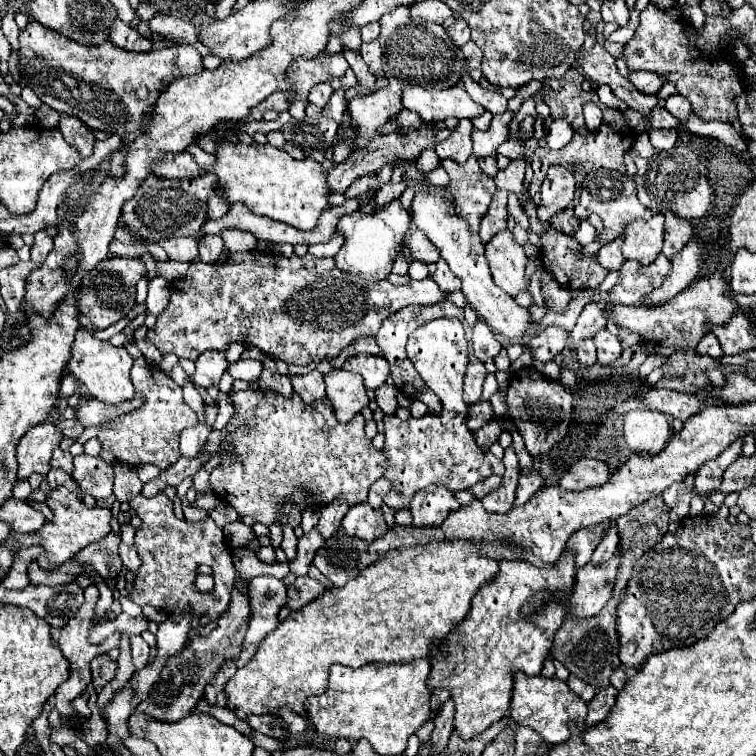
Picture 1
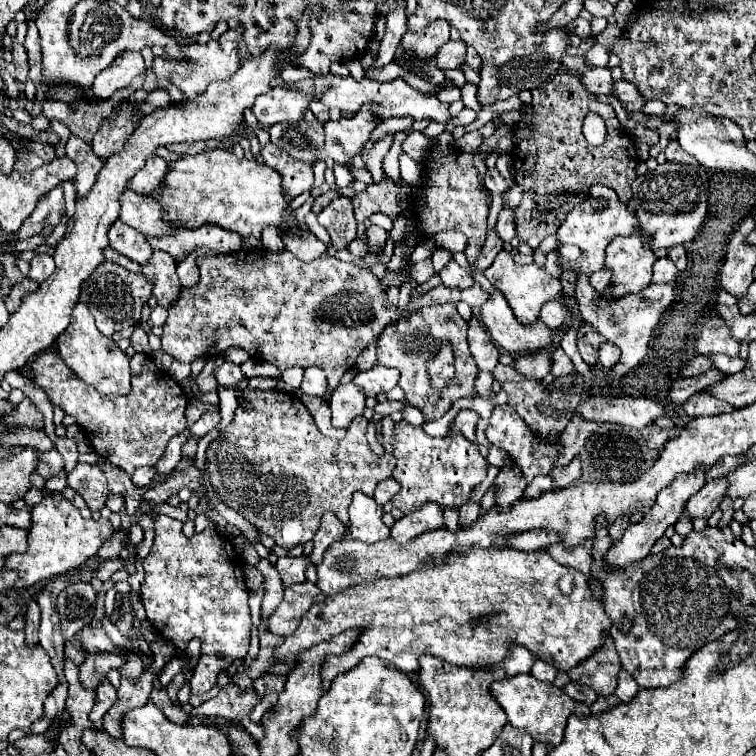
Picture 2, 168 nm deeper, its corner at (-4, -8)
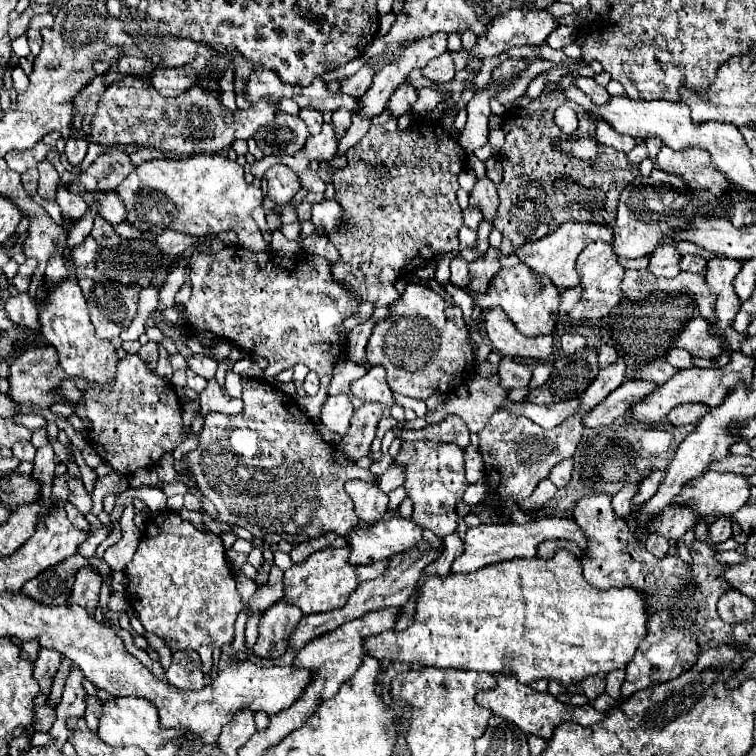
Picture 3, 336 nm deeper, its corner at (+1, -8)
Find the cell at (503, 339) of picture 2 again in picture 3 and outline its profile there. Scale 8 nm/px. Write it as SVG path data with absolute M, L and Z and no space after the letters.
M500 307L484 309L482 315L486 335L500 355L530 359L548 359L552 355L552 335L522 335Z

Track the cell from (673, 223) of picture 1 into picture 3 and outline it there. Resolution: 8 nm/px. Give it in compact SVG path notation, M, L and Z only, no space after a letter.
M684 255L680 261L682 271L694 271L694 273L702 273L704 271L706 261L700 255Z

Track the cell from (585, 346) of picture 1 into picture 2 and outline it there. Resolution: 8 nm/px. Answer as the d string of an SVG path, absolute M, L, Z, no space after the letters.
M579 337L577 339L577 347L579 347L579 353L581 353L581 357L583 357L583 361L587 363L587 365L595 365L597 363L597 355L595 355L595 349L583 339L583 337Z

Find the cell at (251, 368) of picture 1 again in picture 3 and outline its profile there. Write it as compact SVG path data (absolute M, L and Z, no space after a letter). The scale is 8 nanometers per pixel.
M194 355L188 359L188 365L192 371L196 371L198 375L202 375L204 379L214 379L216 375L216 369L218 369L218 361L206 357L206 355Z

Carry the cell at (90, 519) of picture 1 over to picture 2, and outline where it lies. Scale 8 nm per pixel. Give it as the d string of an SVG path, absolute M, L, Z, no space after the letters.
M45 487L43 491L43 499L41 503L37 503L31 511L31 519L33 519L33 539L29 541L29 547L25 553L13 553L5 559L5 567L9 571L17 573L17 581L15 581L15 589L27 589L39 581L57 577L57 575L65 575L73 569L77 569L79 565L83 565L87 559L91 559L99 547L111 539L113 535L113 525L111 521L105 519L89 519L85 521L79 513L79 509L67 501L63 497L63 493L53 491L49 493Z

